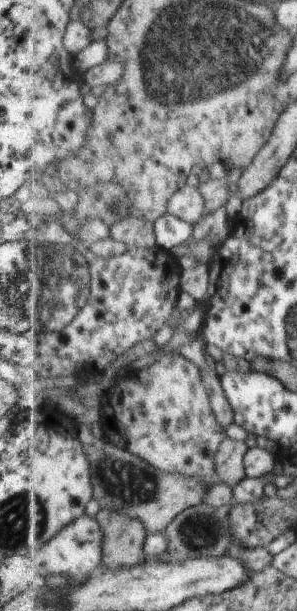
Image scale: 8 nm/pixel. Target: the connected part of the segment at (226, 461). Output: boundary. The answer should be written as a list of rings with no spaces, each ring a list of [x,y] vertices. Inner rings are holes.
[[[227,437],[220,452],[217,454],[217,472],[221,482],[225,482],[232,489],[241,484],[248,474],[246,471],[245,457],[249,452],[246,441]]]

